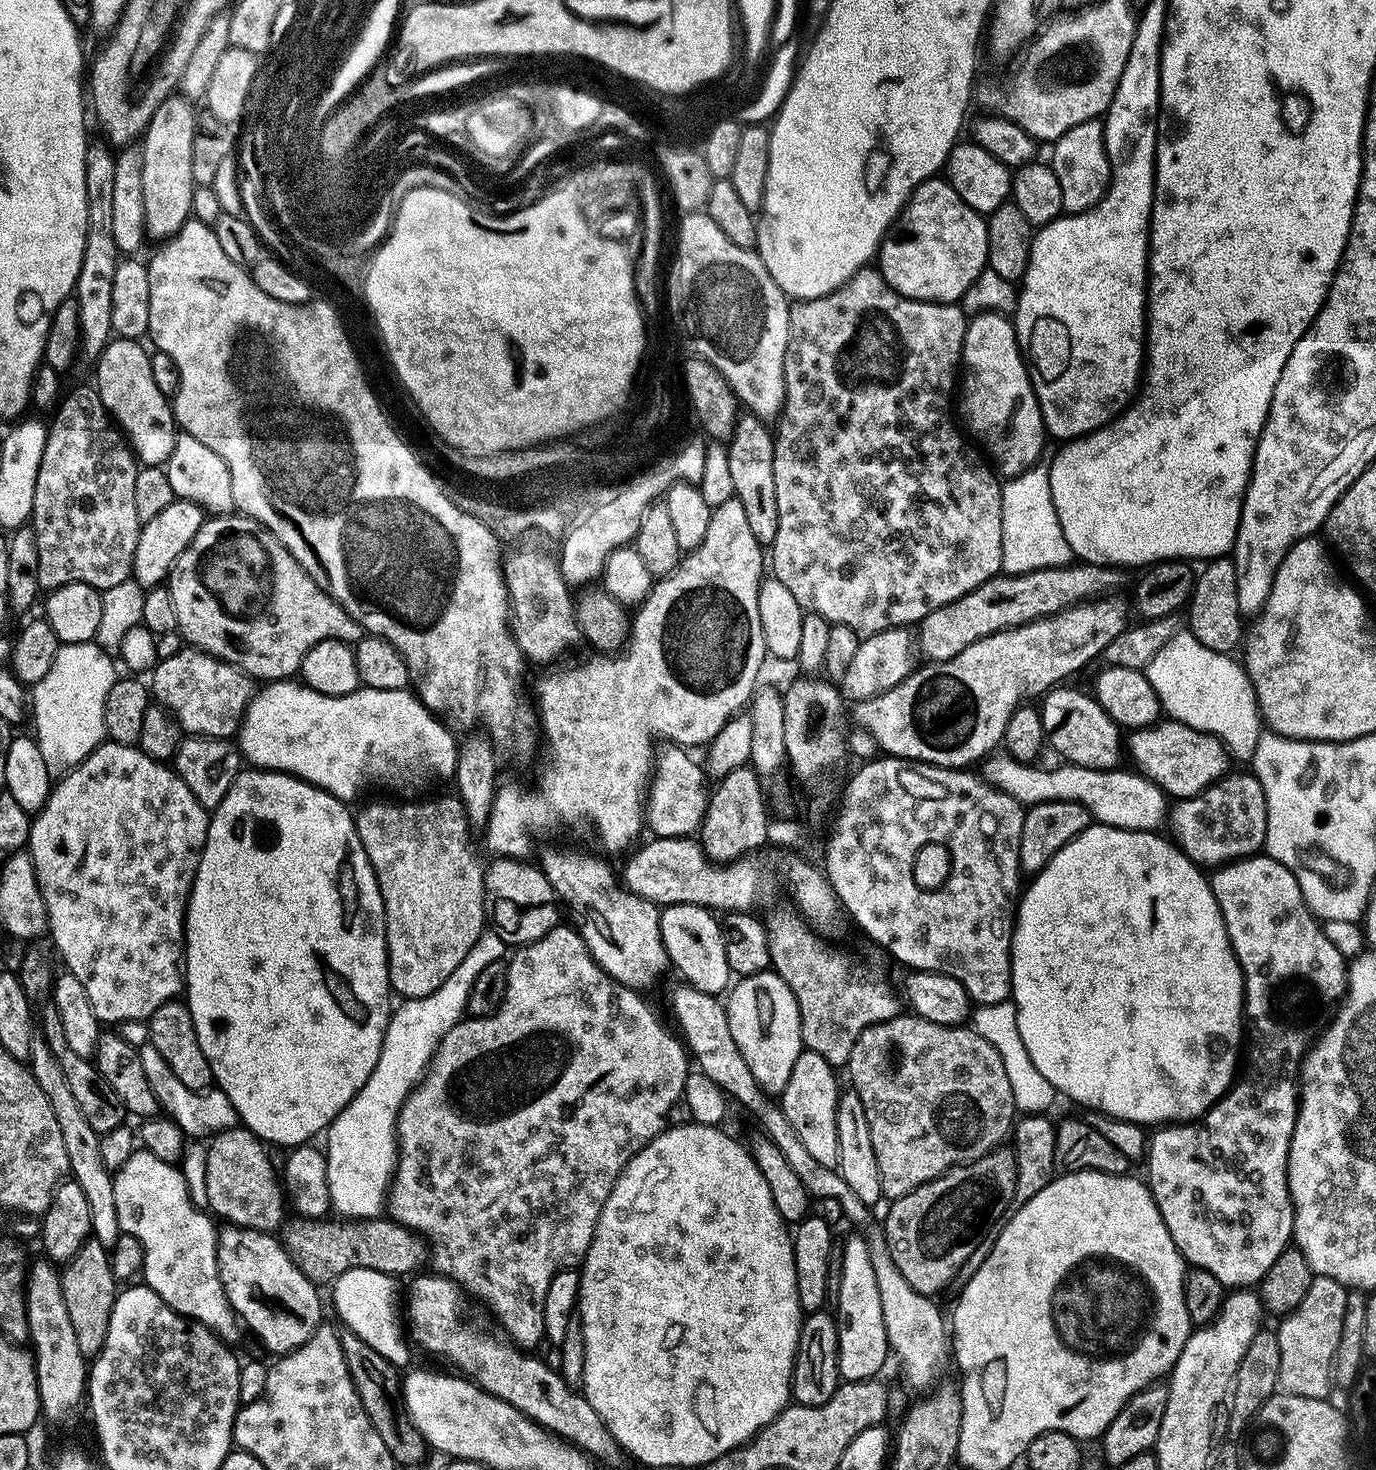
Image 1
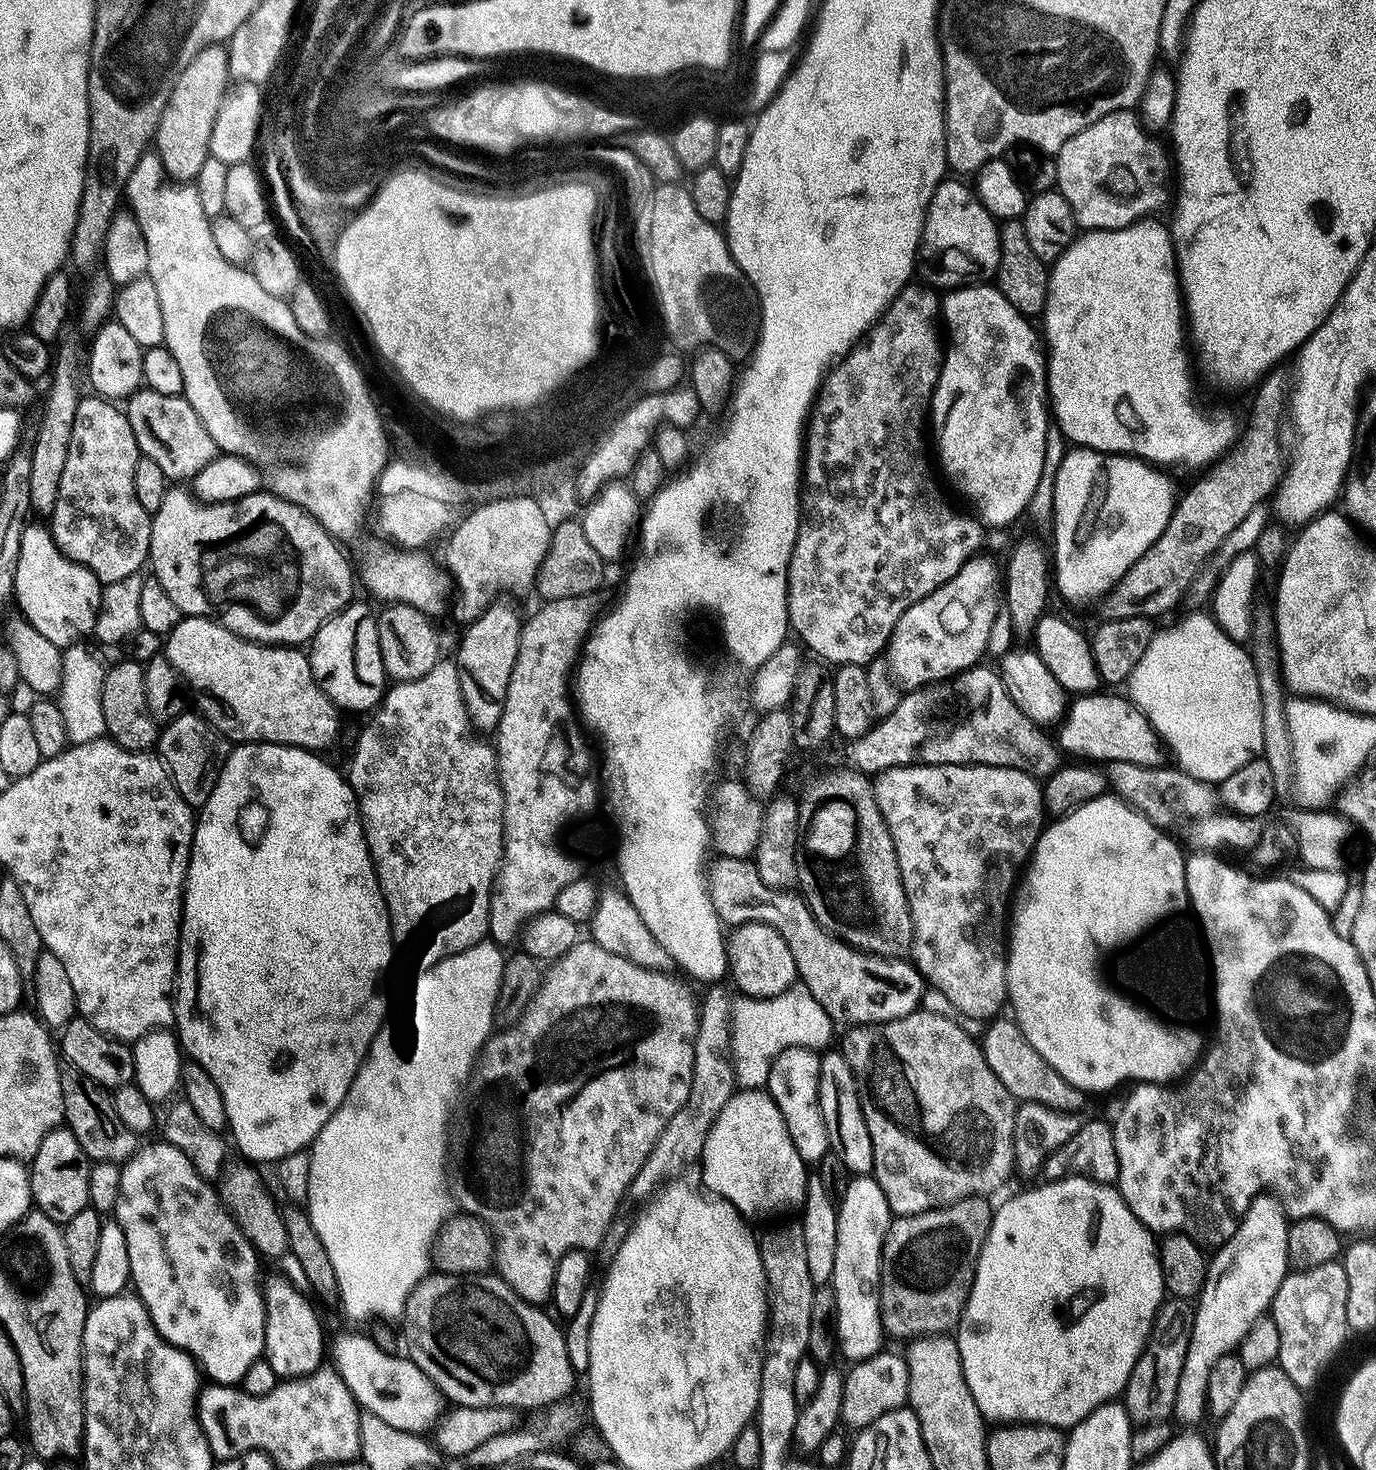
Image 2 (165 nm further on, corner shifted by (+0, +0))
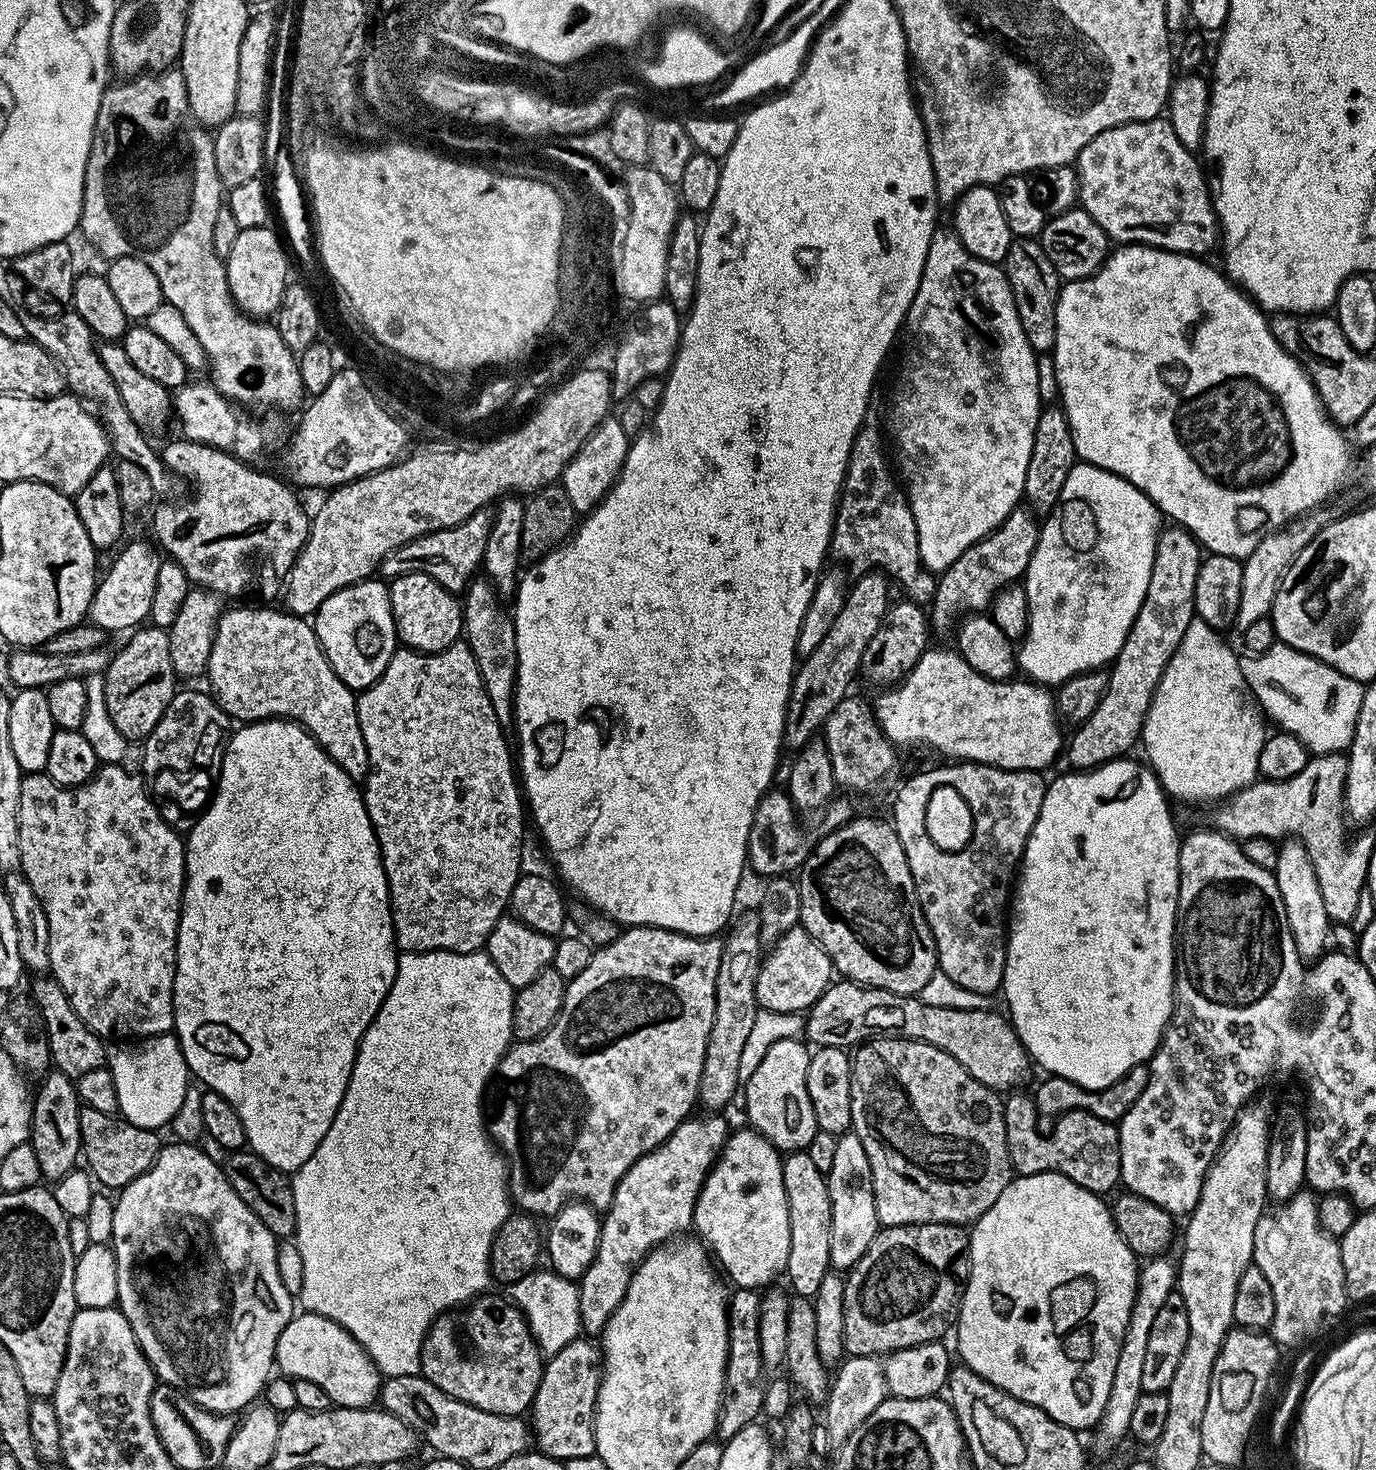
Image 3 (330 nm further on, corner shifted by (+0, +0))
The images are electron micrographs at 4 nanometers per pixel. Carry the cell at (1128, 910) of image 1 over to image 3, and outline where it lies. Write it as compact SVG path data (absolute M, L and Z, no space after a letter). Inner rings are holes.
M1121 758L1111 760L1108 764L1101 764L1100 767L1091 770L1072 770L1069 776L1060 776L1056 781L1049 783L1044 789L1044 801L1042 809L1039 810L1038 821L1034 824L1034 830L1031 831L1030 838L1027 840L1027 846L1024 848L1024 859L1018 869L1018 883L1014 888L1014 903L1010 908L1010 923L1006 928L1006 962L1004 963L1004 983L1002 985L1002 997L1008 1003L1006 1009L1007 1015L1012 1021L1012 1027L1015 1028L1018 1038L1024 1044L1024 1049L1033 1061L1036 1060L1045 1068L1045 1073L1053 1076L1061 1076L1070 1082L1074 1082L1083 1088L1090 1090L1102 1090L1110 1086L1114 1081L1120 1080L1128 1073L1131 1068L1143 1064L1152 1059L1156 1053L1156 1048L1160 1045L1160 1040L1164 1037L1164 1030L1168 1026L1168 1019L1172 1016L1172 1006L1174 1003L1174 933L1176 931L1176 910L1177 896L1180 893L1180 841L1181 833L1176 833L1176 824L1172 821L1172 812L1168 809L1170 805L1169 797L1166 795L1164 787L1160 784L1160 779L1152 771L1147 763L1132 760L1133 758Z

